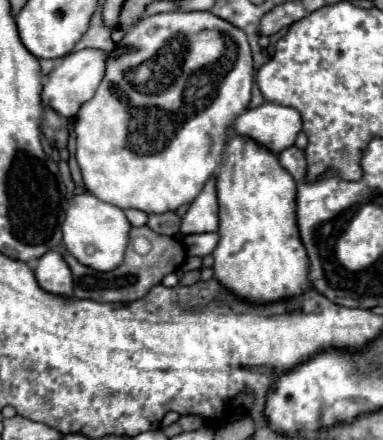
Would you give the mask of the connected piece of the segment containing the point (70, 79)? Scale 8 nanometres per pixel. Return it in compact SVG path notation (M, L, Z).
M86 48L86 50L64 56L64 60L50 72L44 84L42 104L54 108L58 114L66 118L74 118L76 112L80 110L80 104L88 102L94 96L100 80L104 78L104 64L106 64L106 54L96 48Z

